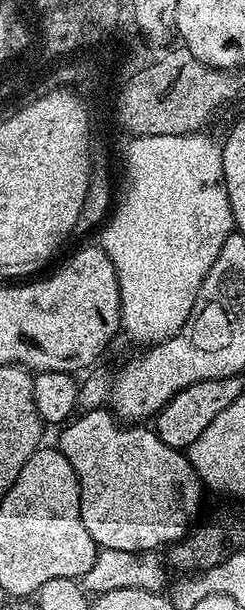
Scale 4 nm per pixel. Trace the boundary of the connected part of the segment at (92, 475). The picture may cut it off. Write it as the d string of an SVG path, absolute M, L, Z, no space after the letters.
M109 408L88 409L78 416L61 430L63 433L59 435L56 447L64 459L72 463L72 471L76 471L80 515L95 543L103 549L148 553L161 550L161 545L169 547L187 536L195 524L194 516L202 505L204 492L201 479L190 466L189 456L183 450L168 447L153 428L123 423Z

